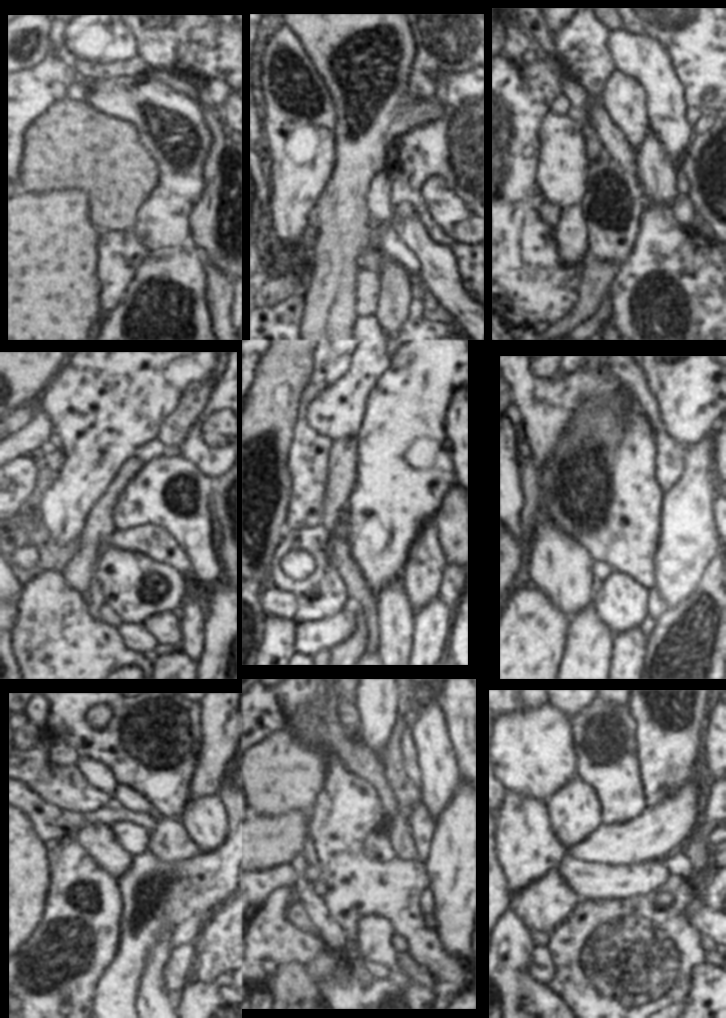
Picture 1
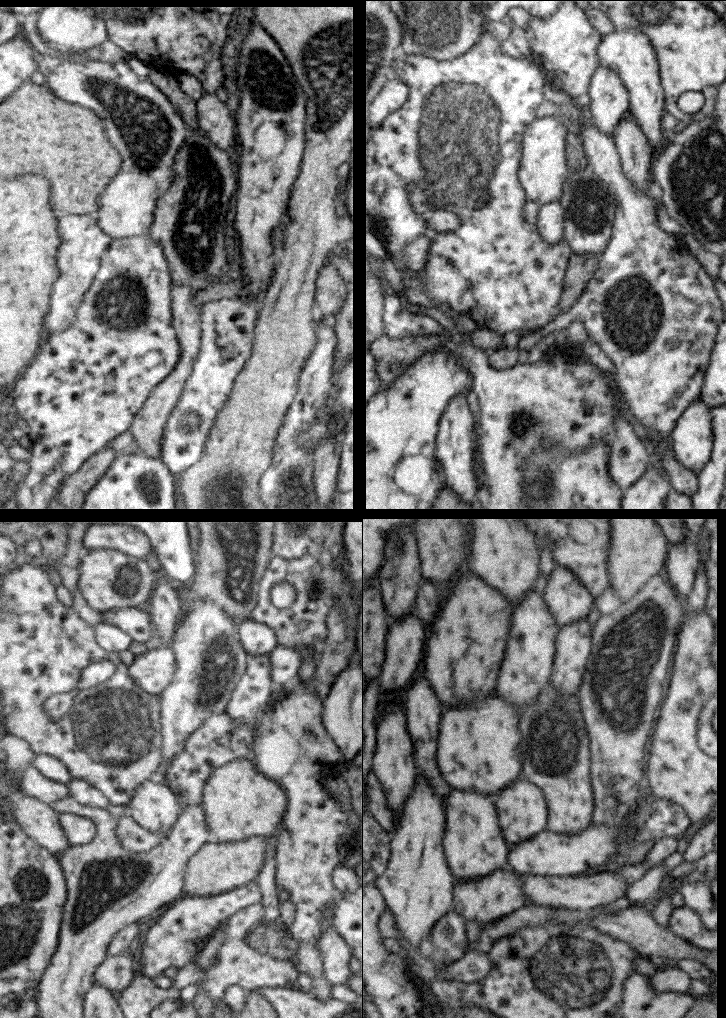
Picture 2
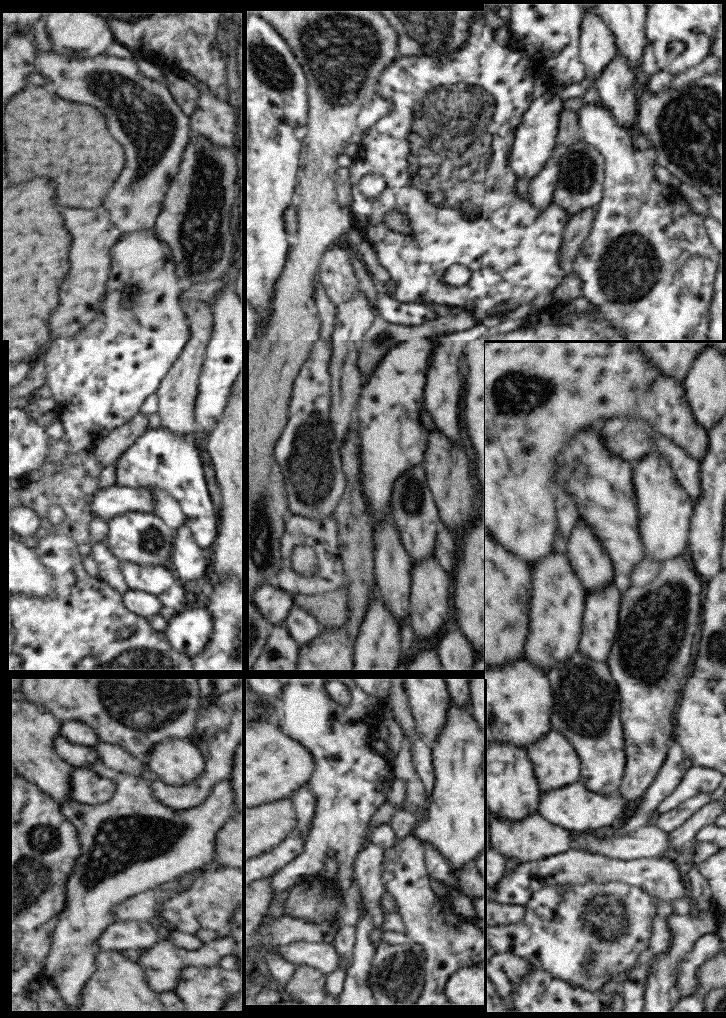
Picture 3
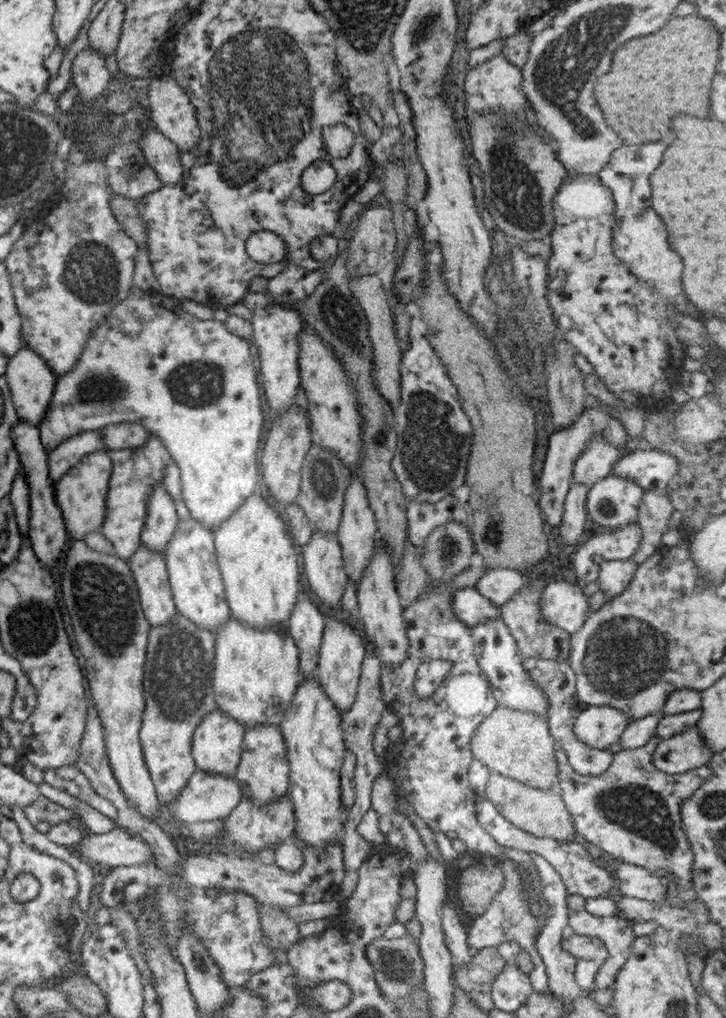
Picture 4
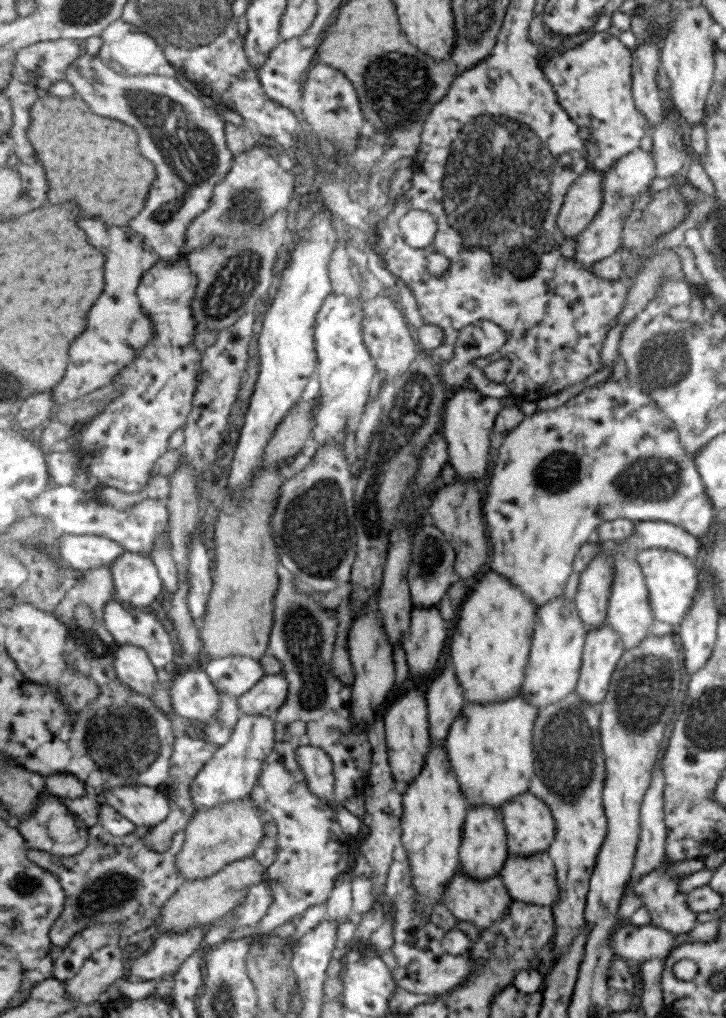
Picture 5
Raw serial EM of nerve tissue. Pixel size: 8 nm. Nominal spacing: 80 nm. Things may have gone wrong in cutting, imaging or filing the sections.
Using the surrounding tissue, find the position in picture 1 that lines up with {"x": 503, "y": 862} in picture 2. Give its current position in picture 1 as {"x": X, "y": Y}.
{"x": 559, "y": 855}

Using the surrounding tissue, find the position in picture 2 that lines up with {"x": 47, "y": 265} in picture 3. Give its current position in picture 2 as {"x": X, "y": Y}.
{"x": 35, "y": 270}

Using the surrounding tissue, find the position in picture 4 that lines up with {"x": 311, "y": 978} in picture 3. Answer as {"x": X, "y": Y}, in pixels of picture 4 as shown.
{"x": 487, "y": 954}

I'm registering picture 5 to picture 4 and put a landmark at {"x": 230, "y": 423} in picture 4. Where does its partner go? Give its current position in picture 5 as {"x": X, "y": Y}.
{"x": 519, "y": 512}

